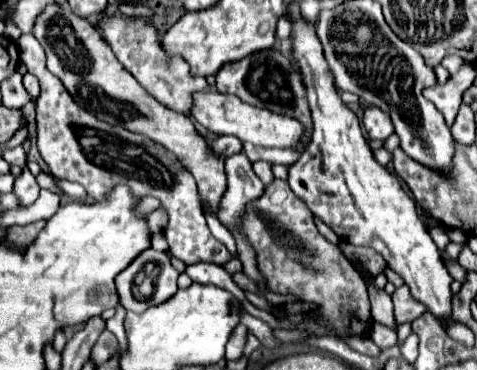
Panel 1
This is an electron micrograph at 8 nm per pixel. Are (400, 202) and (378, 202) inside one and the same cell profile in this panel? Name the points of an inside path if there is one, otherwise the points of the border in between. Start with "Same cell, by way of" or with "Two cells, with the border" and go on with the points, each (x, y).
Same cell, by way of (377, 198)

